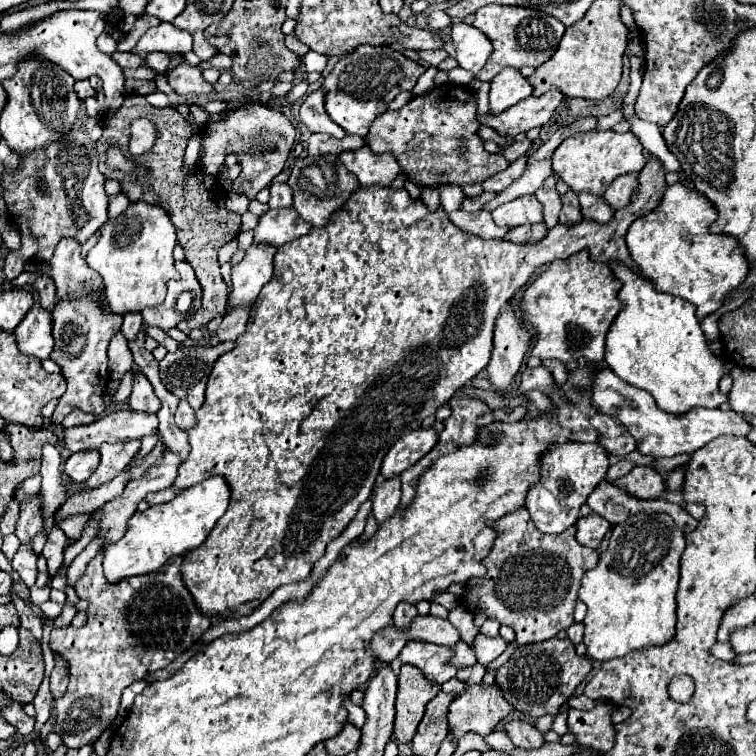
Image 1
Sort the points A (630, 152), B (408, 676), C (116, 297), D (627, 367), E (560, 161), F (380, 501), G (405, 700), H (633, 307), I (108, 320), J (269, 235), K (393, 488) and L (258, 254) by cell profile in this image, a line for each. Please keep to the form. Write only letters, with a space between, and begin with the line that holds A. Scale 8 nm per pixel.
A E
B G
C
D H
F K
I
J
L

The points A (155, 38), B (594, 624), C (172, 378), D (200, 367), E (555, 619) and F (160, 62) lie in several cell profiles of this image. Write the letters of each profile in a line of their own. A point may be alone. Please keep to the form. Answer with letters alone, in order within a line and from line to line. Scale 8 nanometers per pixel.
A
B
C D
E
F

